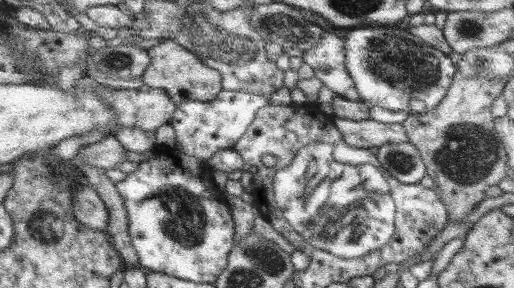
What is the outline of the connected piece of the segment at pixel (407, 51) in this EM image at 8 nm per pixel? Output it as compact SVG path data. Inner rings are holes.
M368 25L349 29L343 39L346 71L354 81L360 101L371 107L408 115L430 113L447 96L458 73L452 58L429 46L410 30Z

